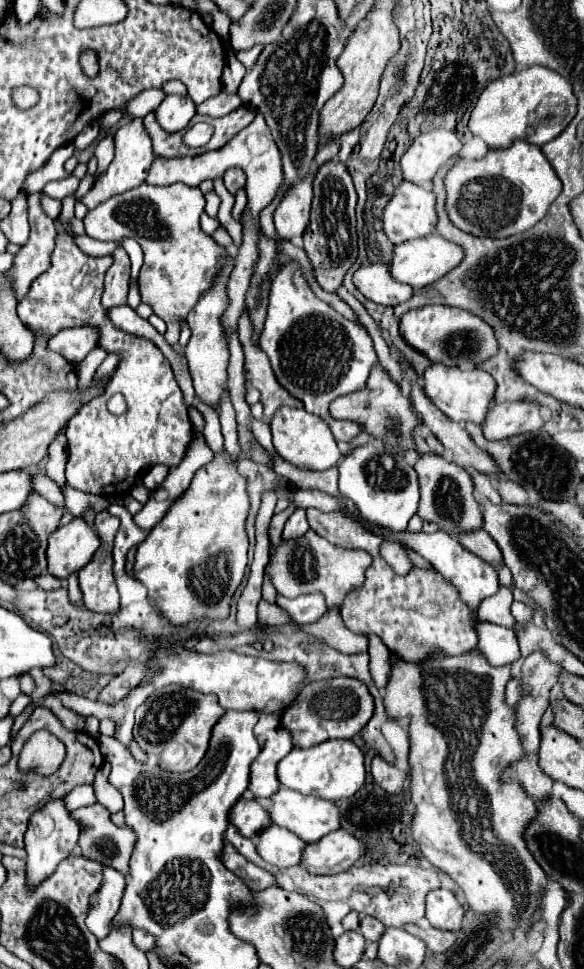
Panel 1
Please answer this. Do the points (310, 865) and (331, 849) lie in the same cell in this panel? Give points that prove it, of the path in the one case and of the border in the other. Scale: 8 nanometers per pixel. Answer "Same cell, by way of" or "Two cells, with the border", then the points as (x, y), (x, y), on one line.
Same cell, by way of (320, 858)

